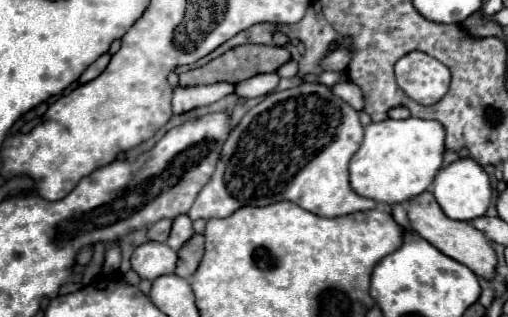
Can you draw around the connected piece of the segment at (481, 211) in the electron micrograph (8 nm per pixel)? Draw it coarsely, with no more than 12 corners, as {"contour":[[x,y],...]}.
{"contour":[[471,157],[439,169],[431,193],[447,217],[473,221],[491,181]]}

